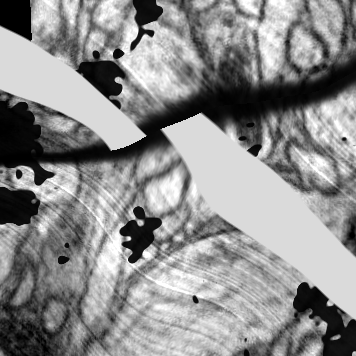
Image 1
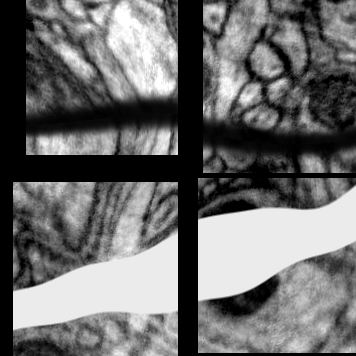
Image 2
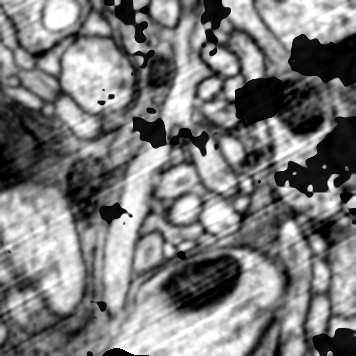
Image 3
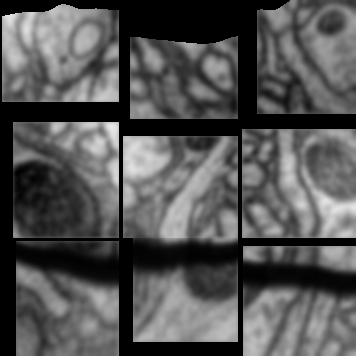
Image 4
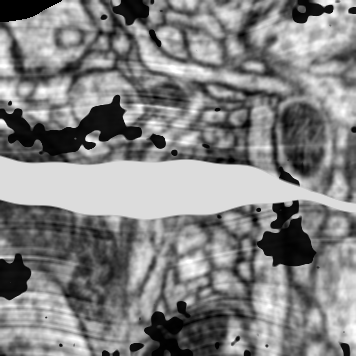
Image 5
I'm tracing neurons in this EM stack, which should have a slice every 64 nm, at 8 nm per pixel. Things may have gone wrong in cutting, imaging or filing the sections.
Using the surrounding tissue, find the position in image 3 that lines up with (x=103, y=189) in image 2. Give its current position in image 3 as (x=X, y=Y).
(x=81, y=234)

